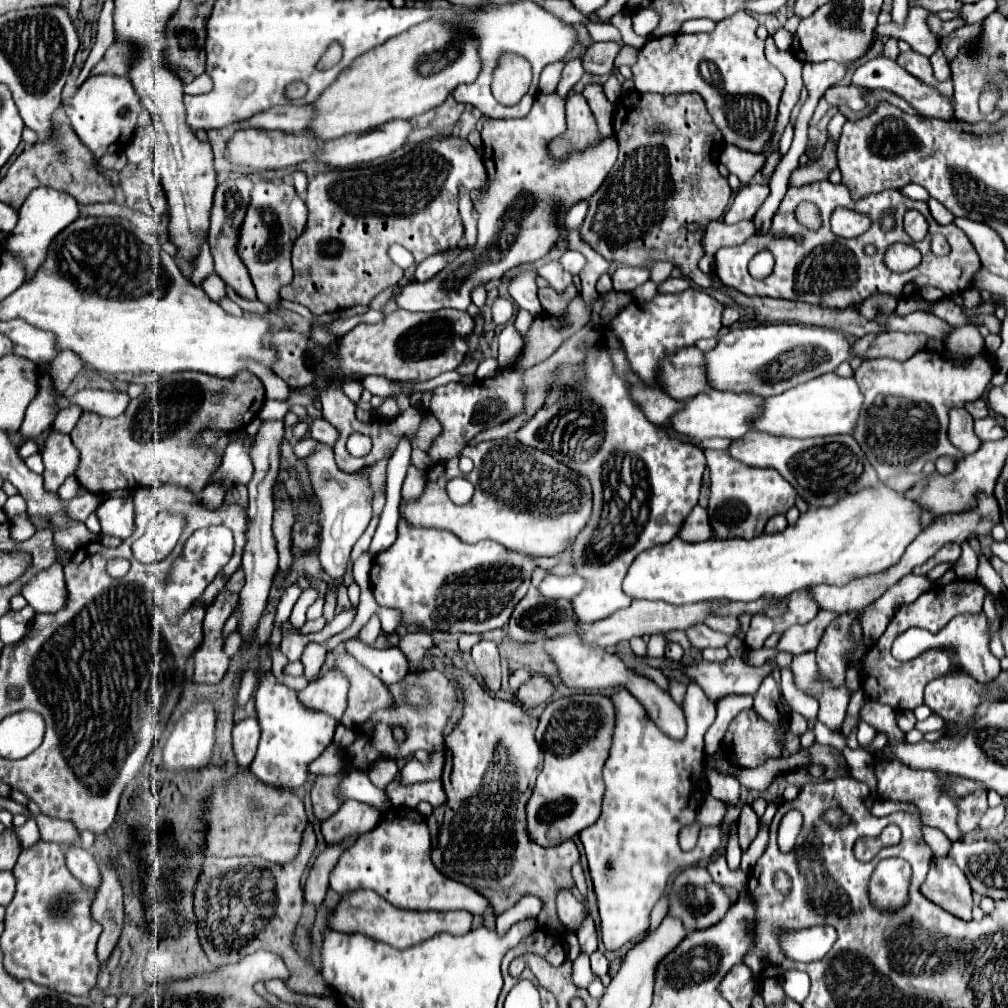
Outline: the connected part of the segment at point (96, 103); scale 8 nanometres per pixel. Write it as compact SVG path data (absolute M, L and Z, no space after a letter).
M90 75L74 93L74 97L62 101L64 111L70 119L72 129L78 139L90 149L94 161L98 163L102 155L110 151L124 149L136 129L136 119L142 111L142 103L132 87L132 83L124 77L116 75Z

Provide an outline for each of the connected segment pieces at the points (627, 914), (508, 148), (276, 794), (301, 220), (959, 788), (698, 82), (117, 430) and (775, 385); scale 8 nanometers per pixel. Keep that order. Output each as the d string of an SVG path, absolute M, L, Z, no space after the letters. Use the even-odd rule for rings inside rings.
M688 685L688 693L684 697L682 709L688 723L688 733L682 741L672 741L666 737L654 721L650 721L648 713L644 711L644 705L626 689L620 689L620 693L612 695L612 701L616 705L616 729L612 737L612 749L610 757L604 765L604 805L600 819L580 831L580 839L584 843L584 851L588 857L588 869L592 875L596 899L598 899L598 913L600 913L600 935L604 941L604 947L608 951L618 951L620 947L640 941L650 927L650 911L656 905L656 901L662 897L670 875L676 873L682 865L694 865L702 859L712 859L718 855L718 851L724 847L724 829L720 825L716 827L702 827L698 843L692 851L682 851L678 845L678 831L680 827L686 827L696 821L696 811L704 799L704 791L708 793L706 773L704 773L704 733L714 723L716 707L704 691L696 685Z
M556 93L552 95L536 95L536 101L532 105L532 111L522 117L522 119L486 119L484 127L482 127L482 145L484 145L484 167L488 173L488 191L486 193L478 193L472 191L472 201L474 207L478 211L478 241L474 251L466 249L460 259L452 261L444 271L440 271L438 275L434 275L428 281L412 281L406 283L392 299L398 305L398 309L404 311L438 311L444 307L452 307L452 309L462 309L466 311L466 307L470 305L470 291L478 285L488 283L490 279L500 279L504 277L506 271L524 265L524 263L534 263L538 259L542 259L546 253L550 253L550 249L556 245L558 241L558 233L556 233L556 219L554 219L554 209L556 209L556 201L566 203L568 207L572 207L576 201L586 199L590 195L594 195L598 191L598 187L602 185L602 181L606 179L606 175L610 173L612 165L616 163L618 157L618 143L612 137L604 137L600 141L598 147L585 149L572 153L568 161L562 163L554 163L548 155L546 155L546 145L562 135L566 129L565 116L565 99L558 97Z
M242 771L234 781L220 783L210 801L208 811L208 857L216 857L216 863L230 859L232 855L258 855L272 863L290 863L300 851L302 833L308 827L308 817L302 801L292 791L276 791L260 783L252 773ZM250 803L260 803L260 811L252 813Z
M258 181L254 185L250 203L246 209L246 217L240 225L236 251L252 277L252 283L256 287L256 297L268 307L278 305L280 287L284 287L292 281L290 251L292 251L294 241L304 231L306 219L308 219L308 209L290 183Z
M886 759L886 761L876 761L874 773L878 779L878 789L876 793L884 801L894 801L894 803L914 803L920 809L922 823L928 827L940 829L950 841L958 841L962 837L962 831L958 829L958 805L956 801L960 797L966 797L968 793L974 793L976 789L986 789L978 781L960 777L960 775L936 775L934 771L916 771L904 765L898 759Z
M734 13L728 19L716 23L712 33L676 33L664 35L660 39L650 39L642 51L638 53L638 61L632 67L634 85L640 93L660 93L660 95L678 95L678 93L700 93L712 119L716 121L718 129L724 133L726 143L736 145L740 149L748 149L760 153L764 141L768 141L772 133L772 125L778 113L778 101L784 89L784 75L768 63L764 55L766 43L756 37L758 21L748 13Z
M196 371L172 373L172 377L160 377L156 387L152 385L138 399L130 399L126 411L118 417L100 417L94 411L86 411L74 431L70 433L72 443L80 451L80 473L76 479L90 493L108 493L114 489L138 489L146 485L164 485L176 483L200 493L216 469L222 465L222 457L216 453L206 453L200 445L202 431L220 431L234 433L244 429L252 419L258 417L258 411L264 405L264 385L254 373L240 373L228 381L208 377Z
M796 323L752 325L734 329L718 339L716 349L706 353L706 373L712 389L734 393L750 391L770 397L824 373L832 373L840 363L850 361L852 357L852 343L844 333L834 329L804 327Z

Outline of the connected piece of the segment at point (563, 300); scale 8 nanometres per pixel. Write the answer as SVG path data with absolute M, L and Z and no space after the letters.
M572 285L572 287L568 287L564 293L558 293L558 291L554 291L552 287L546 287L546 289L538 289L538 297L540 297L540 303L542 303L542 307L544 307L544 311L548 313L548 315L562 315L564 313L564 309L566 309L566 303L570 301L570 299L574 299L576 297L576 287Z

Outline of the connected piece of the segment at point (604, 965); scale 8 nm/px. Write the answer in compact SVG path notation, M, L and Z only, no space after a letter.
M594 951L590 955L590 963L592 963L592 973L594 975L606 975L608 973L608 959L600 951Z

